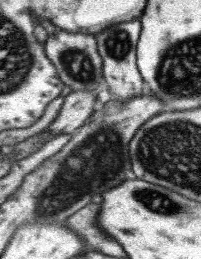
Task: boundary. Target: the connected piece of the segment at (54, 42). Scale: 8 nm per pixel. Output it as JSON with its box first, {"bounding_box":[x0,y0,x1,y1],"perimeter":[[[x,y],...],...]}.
{"bounding_box":[44,28,102,92],"perimeter":[[[55,28],[53,34],[44,41],[45,56],[55,67],[57,78],[70,92],[89,90],[94,92],[102,79],[102,60],[96,51],[96,35],[91,33],[74,33]]]}

